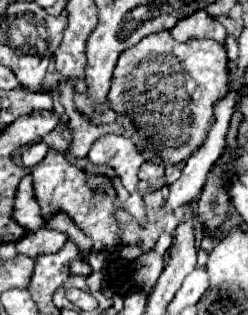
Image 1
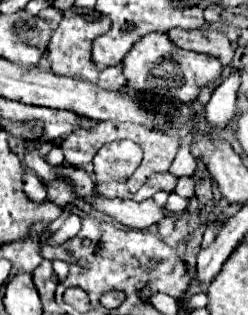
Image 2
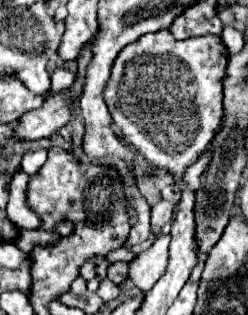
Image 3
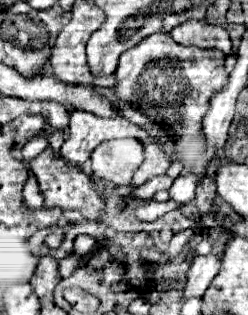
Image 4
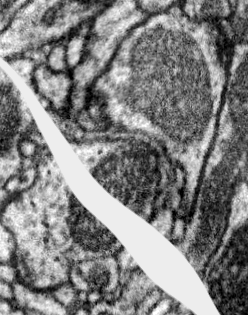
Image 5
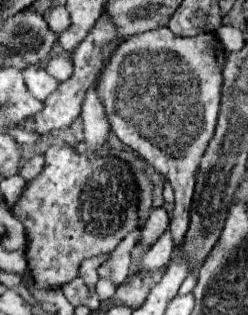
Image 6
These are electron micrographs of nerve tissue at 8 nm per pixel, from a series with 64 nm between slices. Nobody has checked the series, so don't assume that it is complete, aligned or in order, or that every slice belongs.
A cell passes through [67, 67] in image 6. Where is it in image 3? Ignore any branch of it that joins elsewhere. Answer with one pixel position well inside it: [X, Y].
[63, 80]

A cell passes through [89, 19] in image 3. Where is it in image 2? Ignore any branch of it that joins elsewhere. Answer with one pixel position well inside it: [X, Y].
[71, 51]

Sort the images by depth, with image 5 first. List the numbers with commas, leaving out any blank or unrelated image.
5, 6, 3, 1, 4, 2

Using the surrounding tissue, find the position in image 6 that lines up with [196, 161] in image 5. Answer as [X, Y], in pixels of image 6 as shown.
[188, 169]

